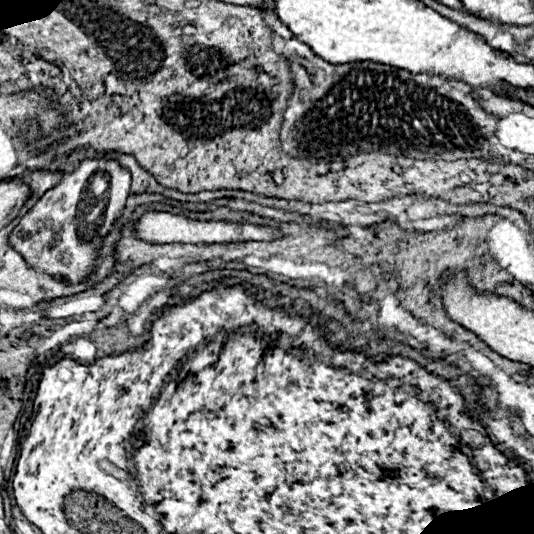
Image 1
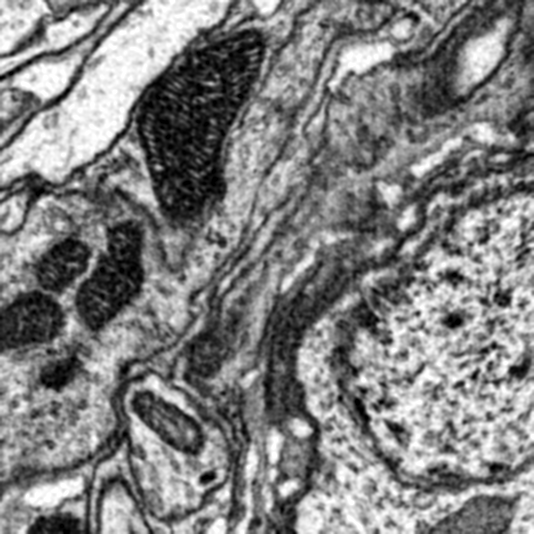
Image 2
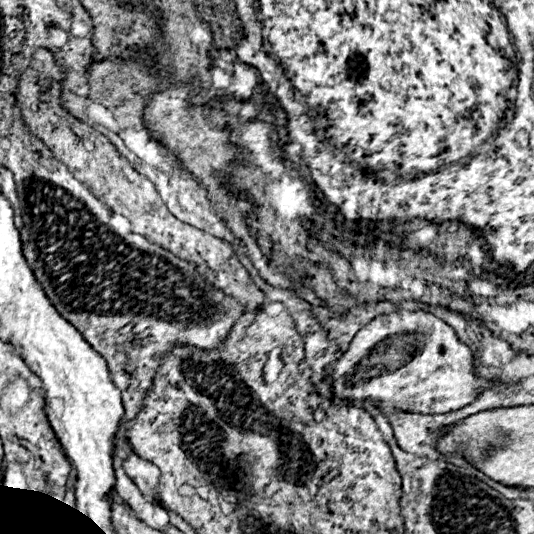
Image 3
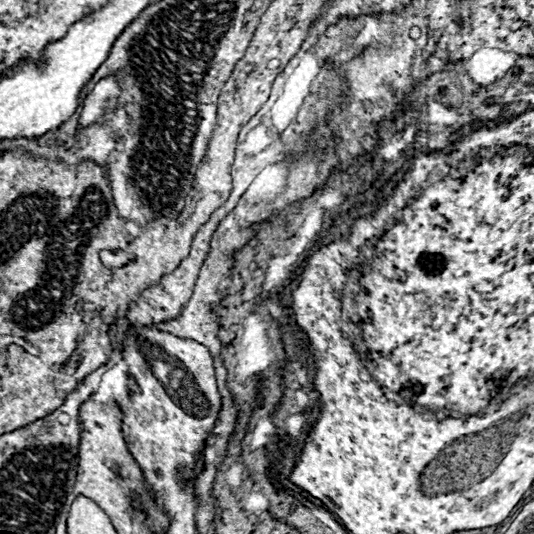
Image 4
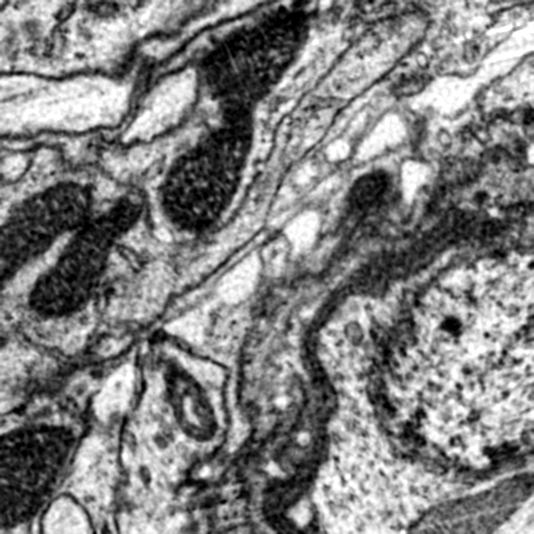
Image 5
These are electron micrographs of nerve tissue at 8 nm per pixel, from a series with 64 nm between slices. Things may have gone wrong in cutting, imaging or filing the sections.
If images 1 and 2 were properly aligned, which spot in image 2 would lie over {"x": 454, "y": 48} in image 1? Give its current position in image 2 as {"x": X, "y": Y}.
{"x": 160, "y": 24}

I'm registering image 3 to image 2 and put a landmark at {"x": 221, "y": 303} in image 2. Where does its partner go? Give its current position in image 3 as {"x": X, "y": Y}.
{"x": 276, "y": 284}

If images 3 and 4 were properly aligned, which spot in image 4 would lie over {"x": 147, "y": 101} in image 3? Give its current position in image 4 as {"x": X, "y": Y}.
{"x": 344, "y": 70}

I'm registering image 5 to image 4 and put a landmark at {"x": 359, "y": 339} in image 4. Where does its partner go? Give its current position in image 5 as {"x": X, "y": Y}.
{"x": 368, "y": 388}

